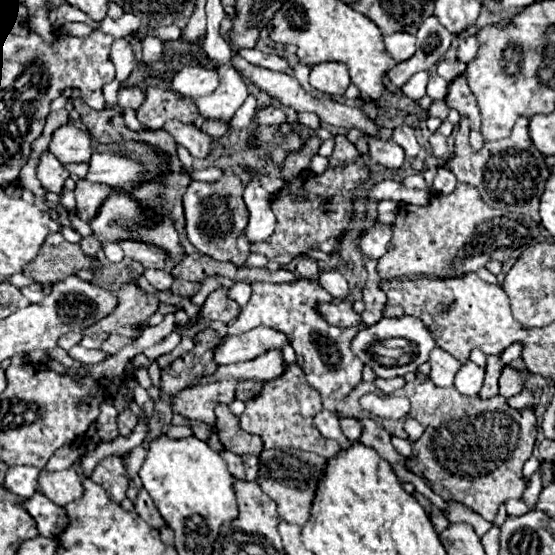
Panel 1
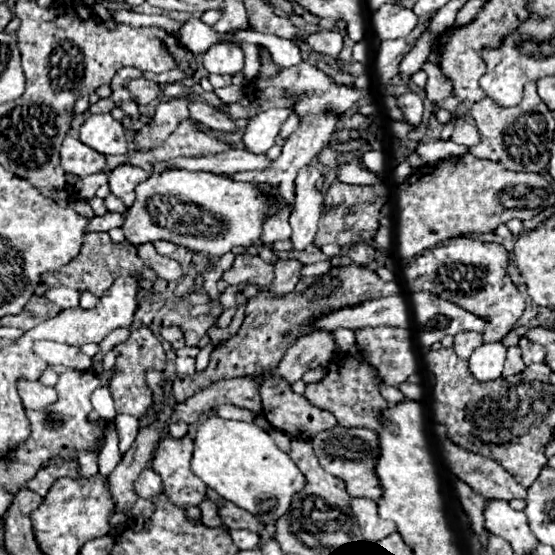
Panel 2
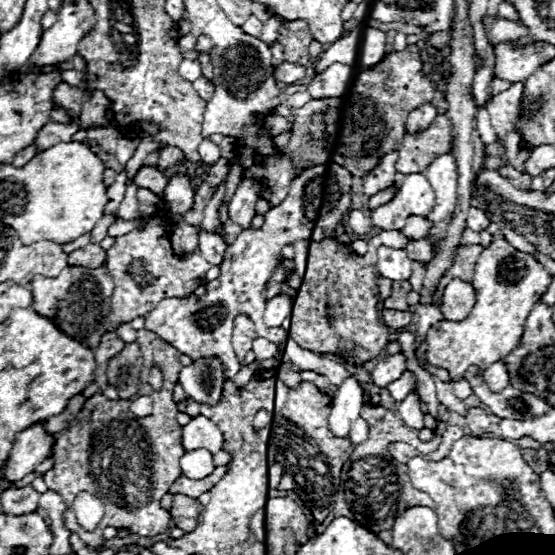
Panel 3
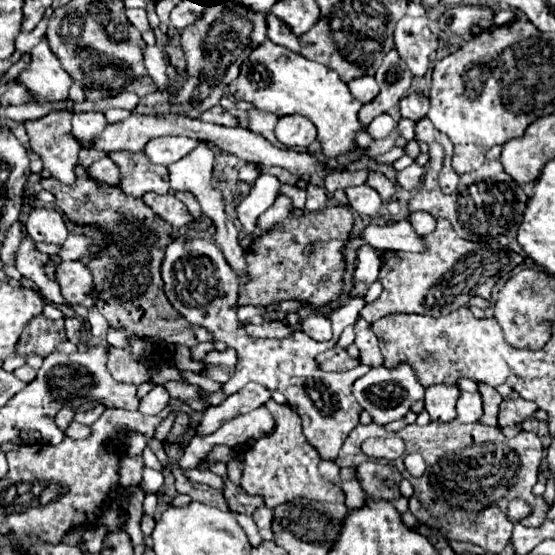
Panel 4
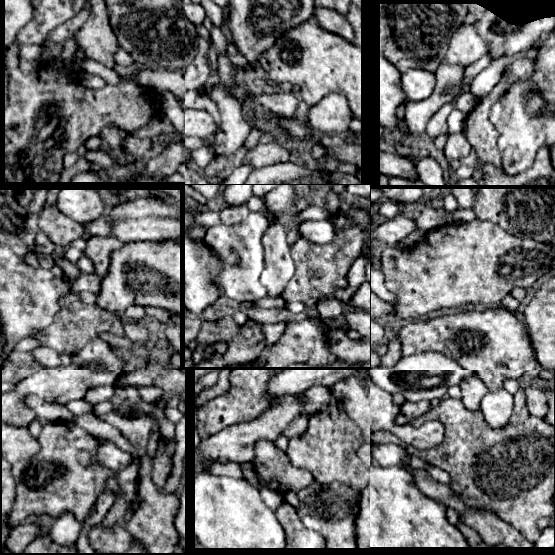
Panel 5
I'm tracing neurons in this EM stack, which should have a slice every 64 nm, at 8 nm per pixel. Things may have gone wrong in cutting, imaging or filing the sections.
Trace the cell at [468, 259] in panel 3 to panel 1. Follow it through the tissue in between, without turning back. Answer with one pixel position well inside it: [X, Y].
[301, 70]

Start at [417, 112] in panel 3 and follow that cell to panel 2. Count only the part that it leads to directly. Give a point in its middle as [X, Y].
[145, 90]

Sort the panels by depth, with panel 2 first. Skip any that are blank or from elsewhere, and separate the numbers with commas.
2, 5, 1, 4, 3

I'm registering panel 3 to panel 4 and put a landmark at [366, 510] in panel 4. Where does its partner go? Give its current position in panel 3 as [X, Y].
[94, 356]

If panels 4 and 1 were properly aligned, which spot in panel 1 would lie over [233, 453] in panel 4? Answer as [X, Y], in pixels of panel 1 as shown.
[233, 394]

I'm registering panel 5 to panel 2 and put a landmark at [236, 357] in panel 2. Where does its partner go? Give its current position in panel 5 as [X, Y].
[225, 409]

